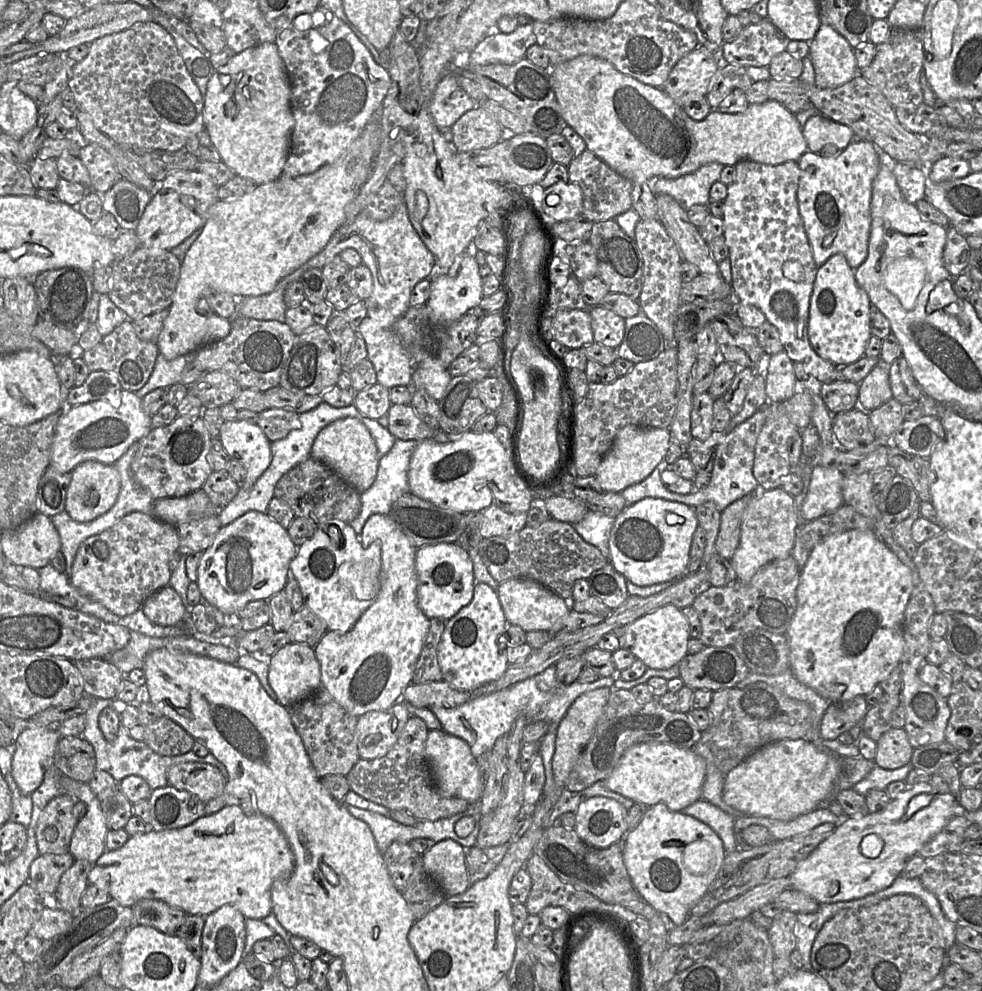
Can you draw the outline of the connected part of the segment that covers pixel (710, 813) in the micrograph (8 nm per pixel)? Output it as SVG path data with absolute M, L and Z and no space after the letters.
M704 799L697 800L681 812L710 826L721 838L726 853L737 850L732 815Z

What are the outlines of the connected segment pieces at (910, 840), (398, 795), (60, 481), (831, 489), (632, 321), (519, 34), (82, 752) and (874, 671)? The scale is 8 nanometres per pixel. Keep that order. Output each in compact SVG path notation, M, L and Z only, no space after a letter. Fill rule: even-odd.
M930 782L908 786L891 799L881 812L862 817L843 818L841 823L818 847L791 873L791 886L808 895L819 904L850 901L877 893L892 885L907 862L919 854L922 847L938 834L959 811L958 799L951 793L938 793Z
M410 716L397 742L386 755L375 759L359 758L345 776L350 790L389 810L406 810L417 820L436 821L467 810L470 802L466 799L444 797L435 787L431 768L424 752L428 731L422 719Z
M49 466L38 485L37 513L52 517L65 511L66 495L71 479L70 472L59 473Z
M812 467L808 493L801 507L803 522L830 514L844 505L843 480L844 474L836 468Z
M640 309L639 313L625 319L624 336L616 348L618 357L633 363L644 362L656 358L665 349L664 338L656 326Z
M532 23L519 24L512 33L486 36L468 54L456 55L453 66L514 64L525 58L526 50L535 43Z
M80 736L62 737L57 745L54 764L60 772L80 782L88 783L96 768L92 745Z
M854 529L827 537L810 551L800 572L796 609L786 633L792 674L832 702L868 694L900 667L905 611L911 591L910 569L875 533Z

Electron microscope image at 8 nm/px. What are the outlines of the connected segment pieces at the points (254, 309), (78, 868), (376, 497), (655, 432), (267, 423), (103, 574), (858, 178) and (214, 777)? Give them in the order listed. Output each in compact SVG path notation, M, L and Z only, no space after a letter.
M404 202L400 203L390 218L383 221L374 220L361 211L351 223L342 225L333 234L322 251L282 278L272 292L261 296L237 298L237 314L256 320L275 320L284 323L287 309L284 293L287 286L301 280L308 269L322 268L347 248L359 252L362 263L372 274L373 290L366 300L367 314L356 329L356 335L360 335L366 343L367 359L376 371L377 383L389 389L394 386L410 386L412 361L393 331L393 325L409 309L414 286L435 271L436 259L413 227Z
M76 859L59 881L55 893L58 907L73 916L82 908L81 896L87 887L88 874L92 866L93 864L87 860Z
M396 439L390 451L380 458L375 481L361 493L365 504L355 519L358 536L371 515L389 515L394 502L410 492L408 470L417 444L415 440Z
M631 424L621 428L595 473L603 492L621 493L647 478L663 461L670 441L669 428L642 428Z
M267 408L259 414L258 426L269 441L285 438L293 429L300 428L299 414L285 408Z
M132 512L122 517L109 529L89 537L81 543L68 577L71 584L79 591L122 618L141 609L150 595L169 585L172 572L168 567L168 562L178 547L179 535L174 525L142 512Z
M866 140L852 141L838 156L826 157L818 152L805 152L797 161L800 179L797 189L799 213L803 221L815 263L824 264L832 255L842 253L855 270L867 258L871 230L872 183L878 174L880 151Z
M184 762L167 771L168 785L195 795L204 803L219 797L226 780L219 769L201 762Z

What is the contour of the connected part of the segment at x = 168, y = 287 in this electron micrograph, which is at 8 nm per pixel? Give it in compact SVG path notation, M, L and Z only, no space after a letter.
M139 247L121 262L112 264L111 301L123 310L130 320L142 318L169 308L180 277L181 261L170 250Z

